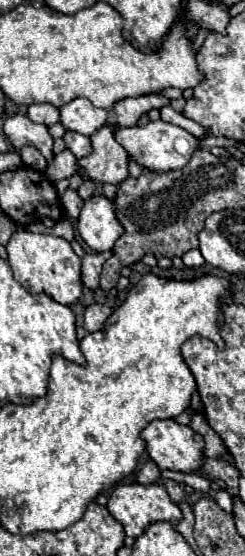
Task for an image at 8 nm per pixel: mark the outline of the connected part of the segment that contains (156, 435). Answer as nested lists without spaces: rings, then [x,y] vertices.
[[[153,420],[141,432],[141,440],[159,470],[189,474],[203,456],[203,438],[175,420]]]

